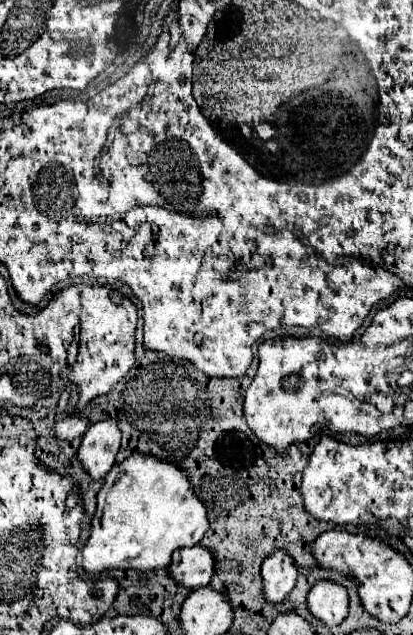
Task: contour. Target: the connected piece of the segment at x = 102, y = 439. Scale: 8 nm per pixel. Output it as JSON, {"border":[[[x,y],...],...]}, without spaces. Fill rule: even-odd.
{"border":[[[106,419],[88,427],[78,447],[76,459],[80,467],[94,481],[98,481],[112,469],[118,449],[120,449],[120,429],[114,419]]]}

